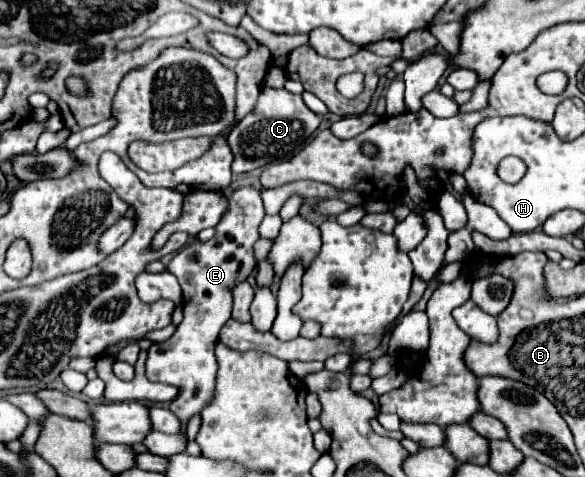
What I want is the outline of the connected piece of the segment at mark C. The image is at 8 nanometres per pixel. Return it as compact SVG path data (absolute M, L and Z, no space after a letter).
M264 88L256 108L244 120L240 120L228 136L228 144L232 146L232 154L234 154L232 172L234 174L250 172L260 166L266 166L272 160L284 158L286 154L300 148L300 144L312 136L318 124L320 124L320 116L314 114L308 106L304 106L302 96L292 94L286 88L280 90Z

